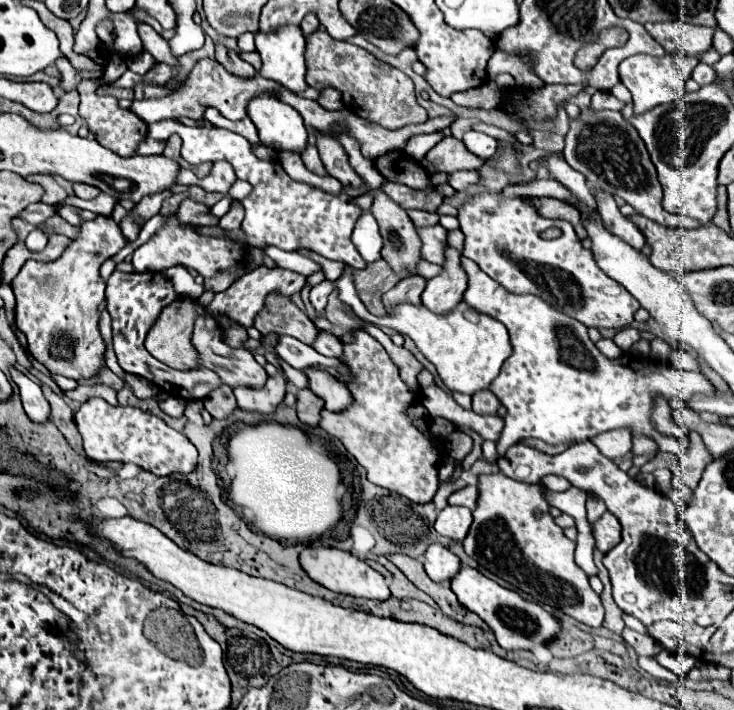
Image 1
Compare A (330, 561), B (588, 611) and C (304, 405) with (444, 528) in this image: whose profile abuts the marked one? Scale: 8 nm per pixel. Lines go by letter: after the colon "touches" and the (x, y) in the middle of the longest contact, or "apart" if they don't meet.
A: apart
B: touches (469, 526)
C: apart

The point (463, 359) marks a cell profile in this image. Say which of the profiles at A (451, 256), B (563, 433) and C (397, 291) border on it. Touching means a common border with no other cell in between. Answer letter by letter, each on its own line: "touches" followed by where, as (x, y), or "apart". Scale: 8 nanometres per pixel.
A: touches (435, 311)
B: touches (505, 328)
C: touches (403, 302)

